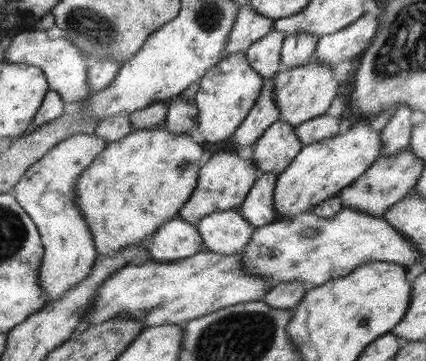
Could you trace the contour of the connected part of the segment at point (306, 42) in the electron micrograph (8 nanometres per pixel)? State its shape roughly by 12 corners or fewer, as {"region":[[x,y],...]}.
{"region":[[305,32],[285,36],[280,69],[308,65],[317,35]]}

